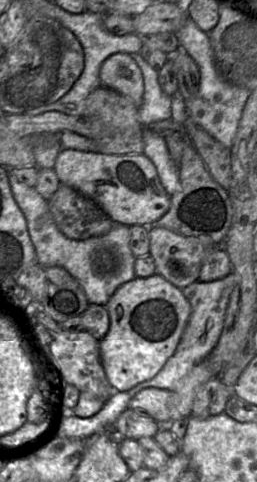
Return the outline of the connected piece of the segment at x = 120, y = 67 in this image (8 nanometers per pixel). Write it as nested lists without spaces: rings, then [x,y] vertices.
[[[117,52],[104,60],[99,73],[101,85],[128,97],[138,108],[143,99],[142,72],[131,54]]]

